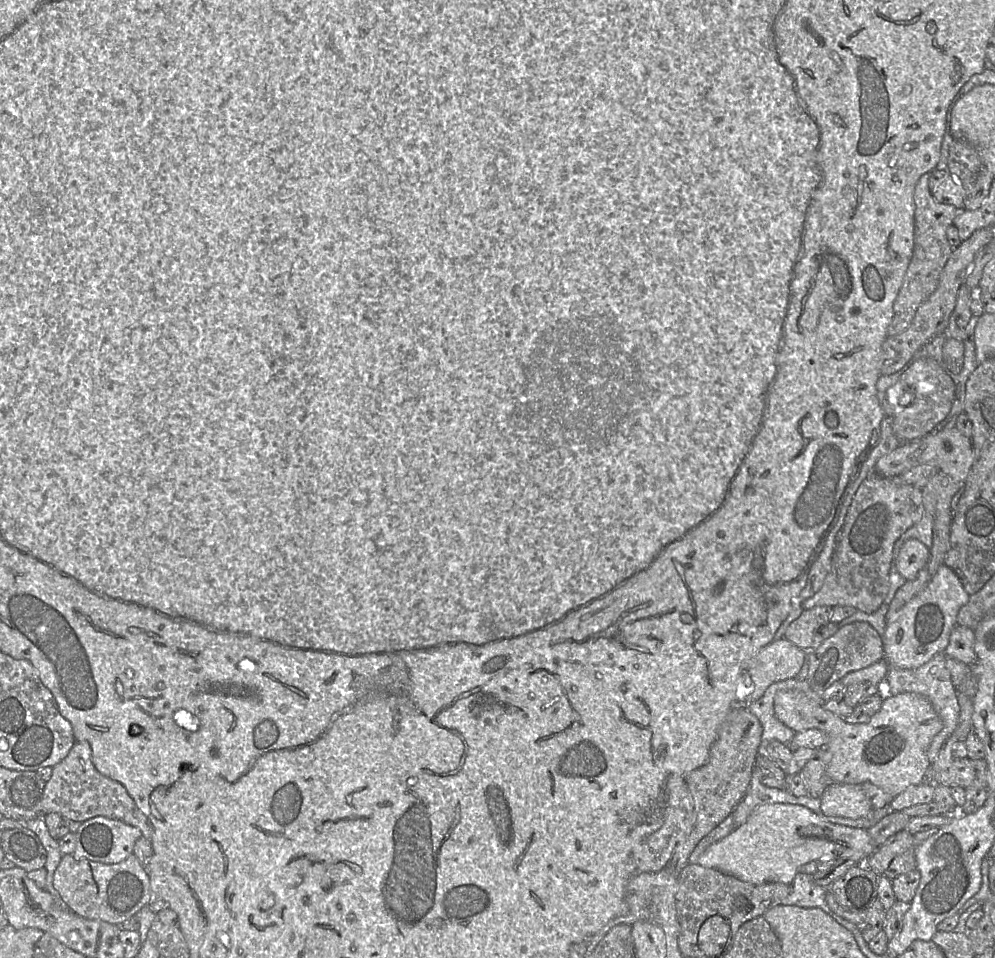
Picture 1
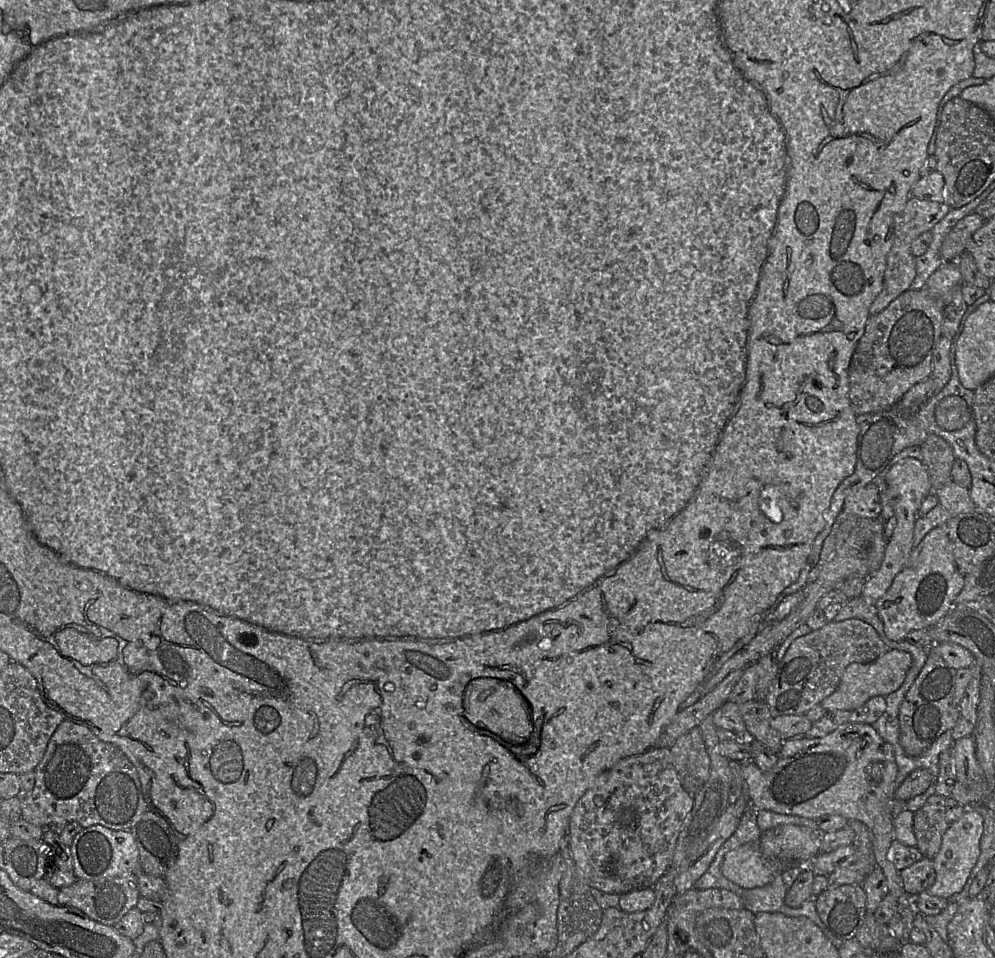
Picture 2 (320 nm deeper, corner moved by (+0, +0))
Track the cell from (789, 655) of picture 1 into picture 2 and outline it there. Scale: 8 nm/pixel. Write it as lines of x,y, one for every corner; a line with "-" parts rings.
860,722
844,723
821,738
803,736
785,740
776,765
768,772
761,771
753,762
742,762
749,804
757,810
814,820
836,814
848,821
864,823
872,833
876,865
885,875
889,892
897,897
897,912
904,922
903,942
908,941
915,928
915,897
905,892
900,872
890,860
890,846
894,840
893,818
906,810
906,801
894,799
898,767
893,746
871,724

